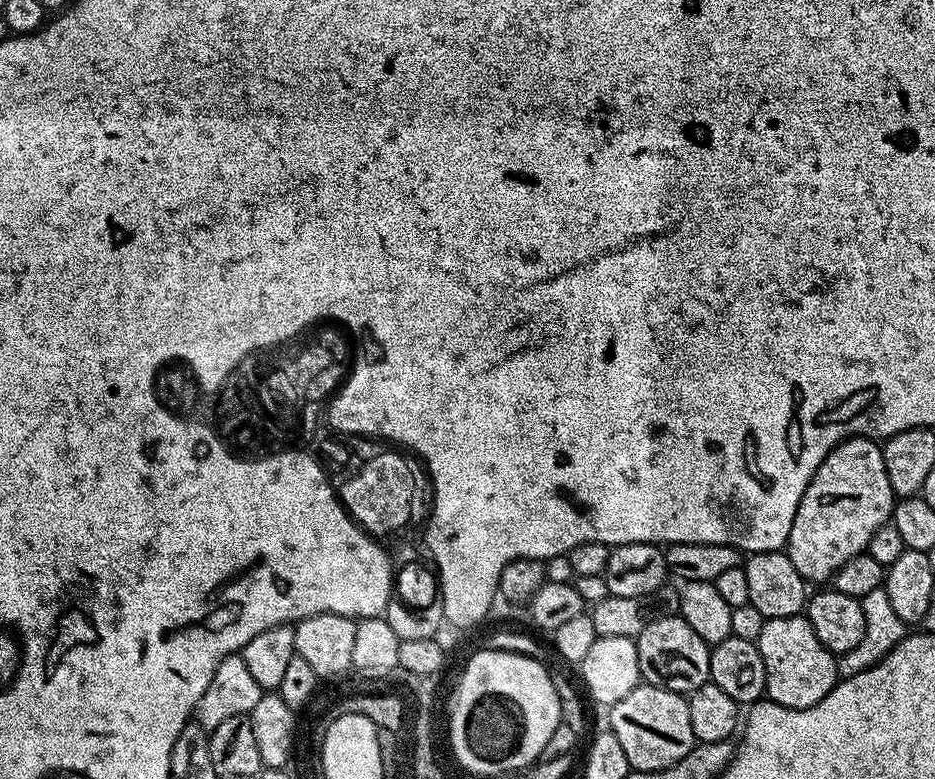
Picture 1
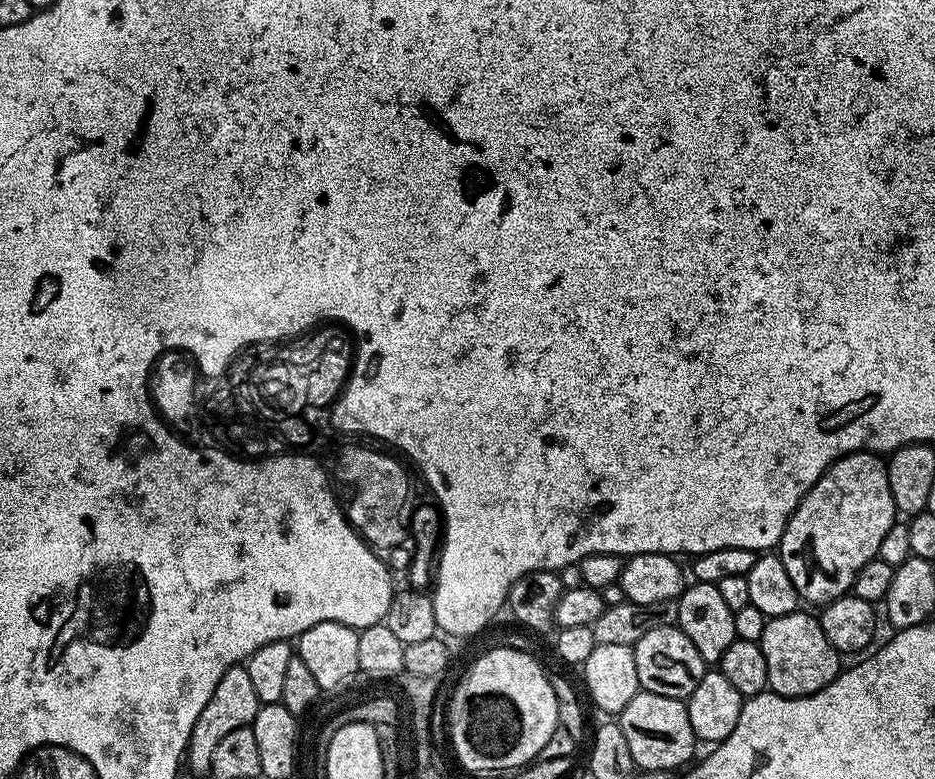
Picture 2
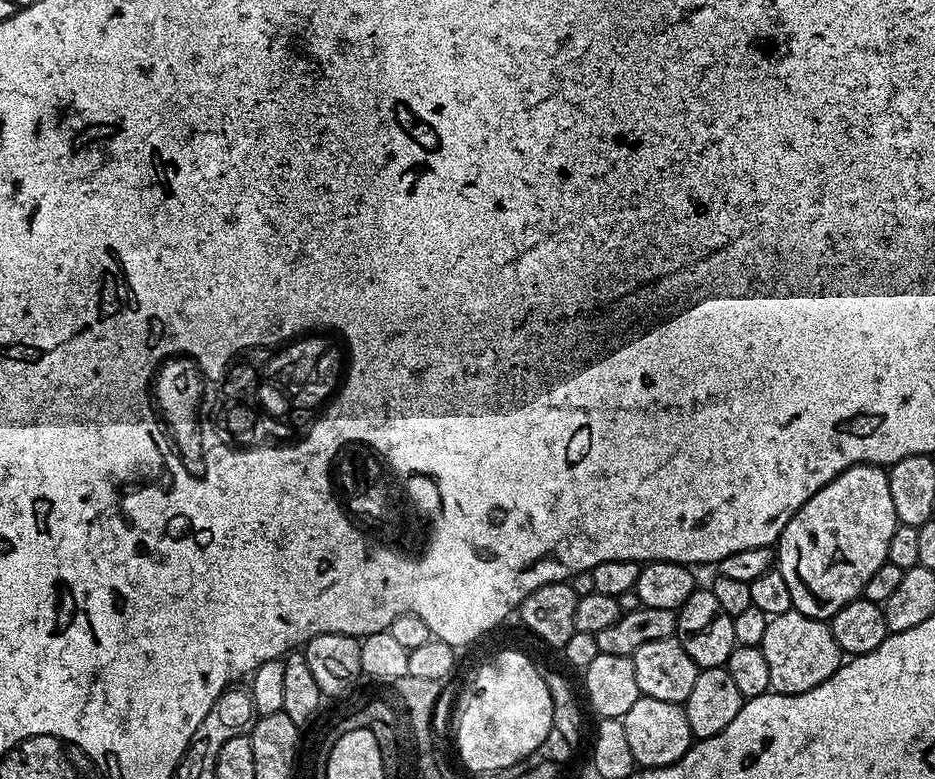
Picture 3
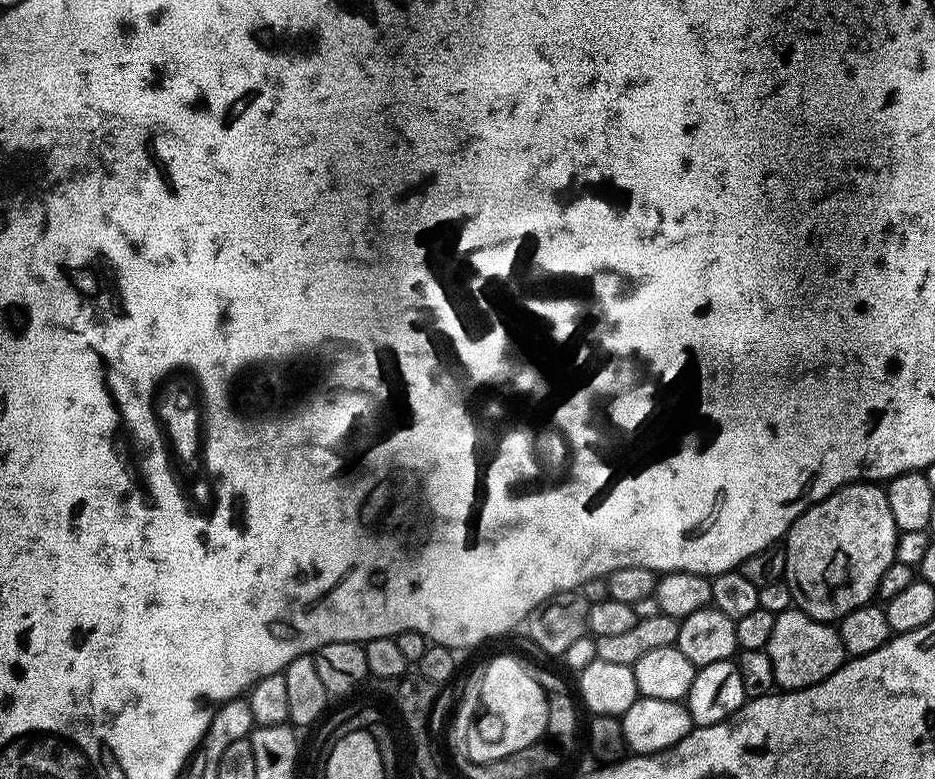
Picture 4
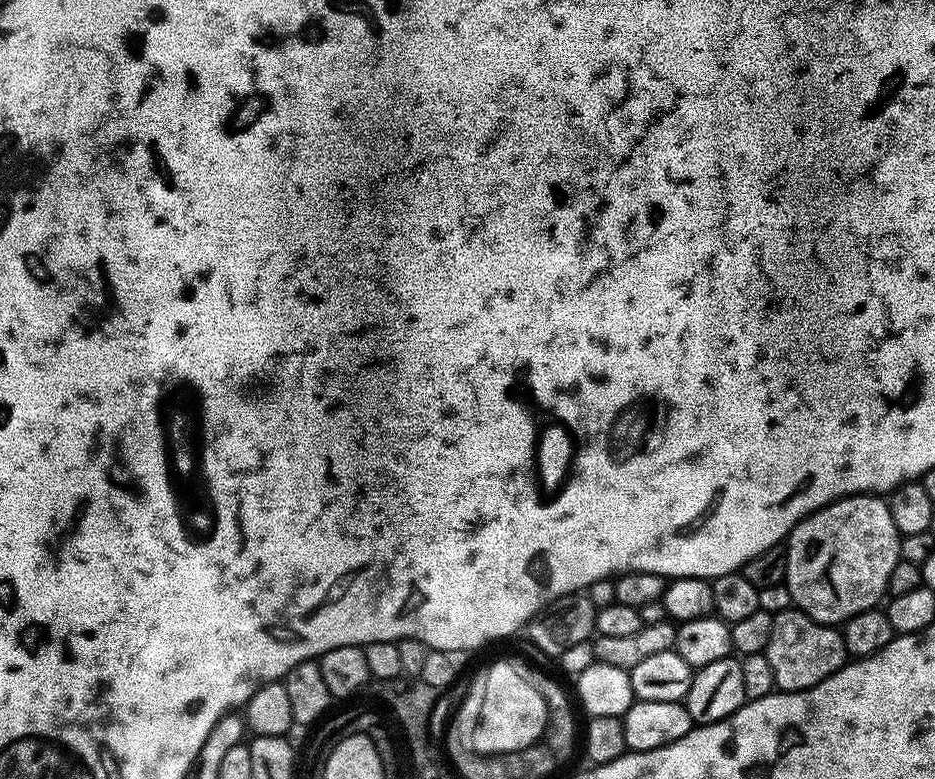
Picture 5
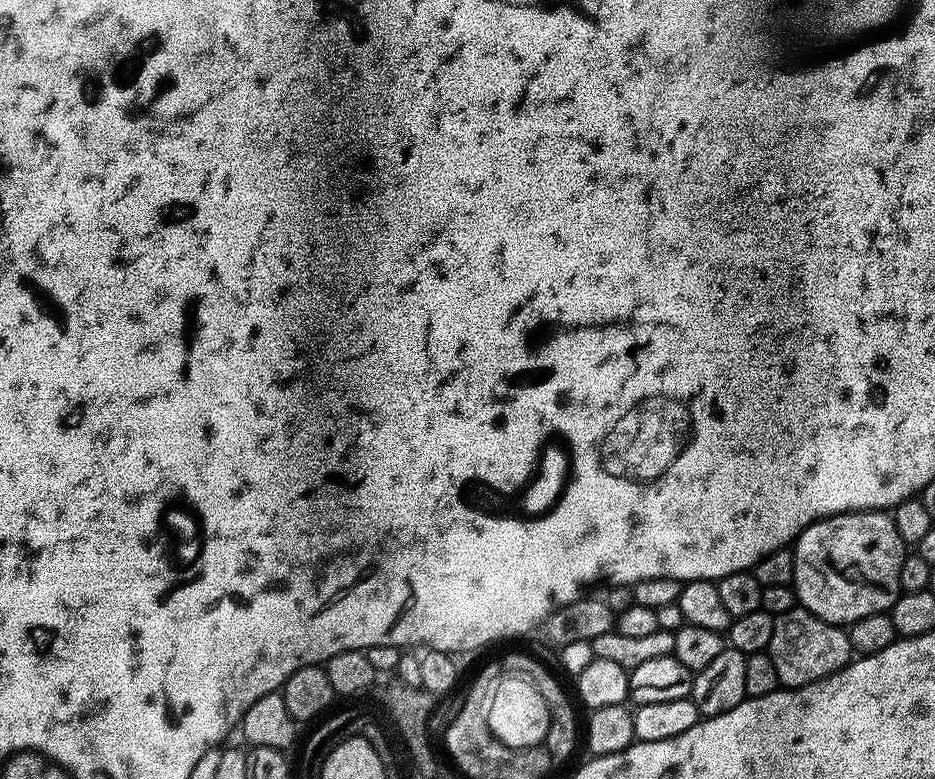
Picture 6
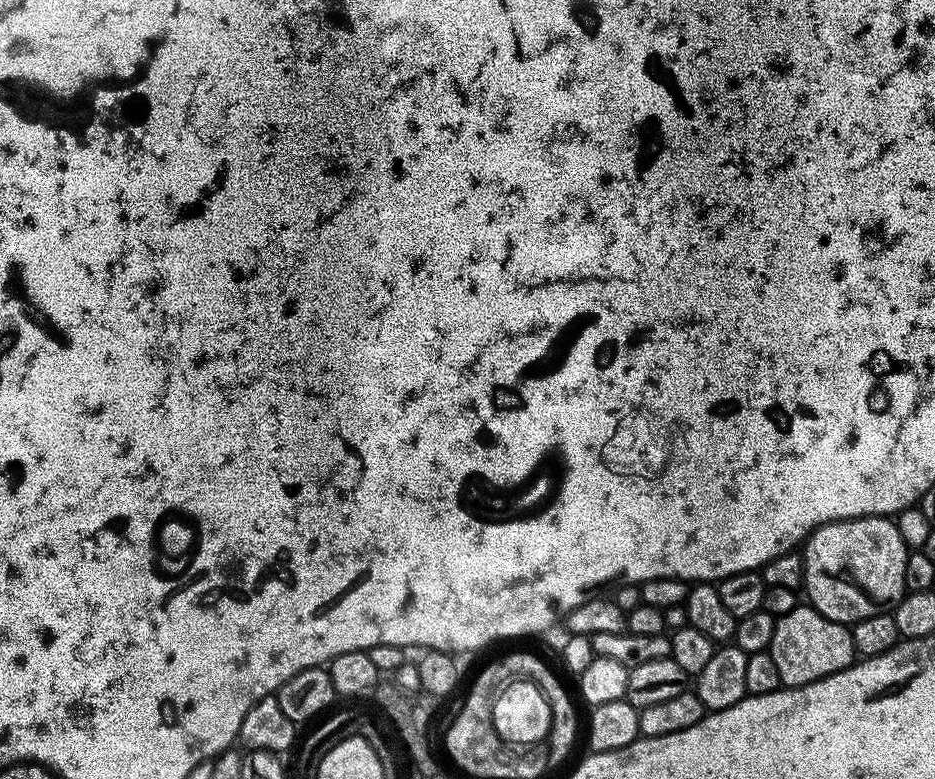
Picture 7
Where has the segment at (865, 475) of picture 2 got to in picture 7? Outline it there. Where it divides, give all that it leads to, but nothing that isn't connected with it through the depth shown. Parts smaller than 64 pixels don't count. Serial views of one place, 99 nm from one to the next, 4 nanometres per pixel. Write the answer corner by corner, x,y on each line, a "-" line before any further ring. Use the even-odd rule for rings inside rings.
858,516
855,520
836,520
832,524
823,524
808,537
802,548
804,557
804,587
803,591
808,592
807,603
817,608
826,618
830,618
839,624
853,625
862,618
870,618
874,614
892,612
901,604
906,595
906,562
908,561
909,548
902,542
902,534
898,534
895,523
887,516

